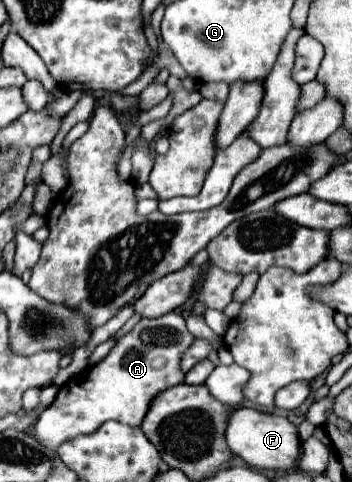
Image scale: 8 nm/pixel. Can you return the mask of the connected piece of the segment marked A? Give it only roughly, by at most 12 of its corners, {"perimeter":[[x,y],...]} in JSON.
{"perimeter":[[176,312],[142,318],[60,386],[32,436],[56,450],[108,420],[140,426],[184,382]]}

